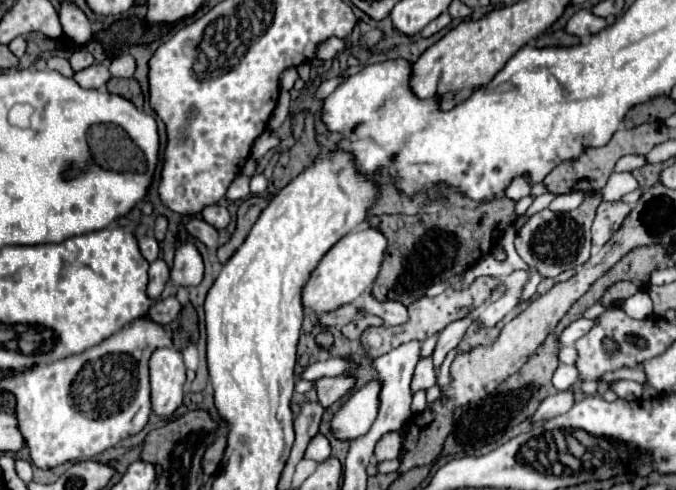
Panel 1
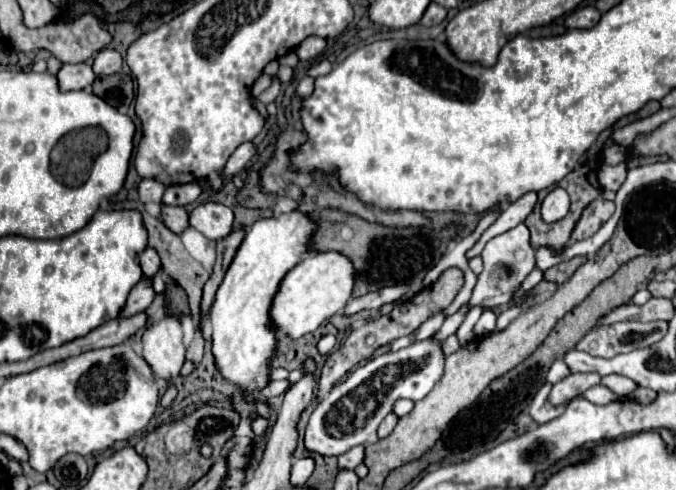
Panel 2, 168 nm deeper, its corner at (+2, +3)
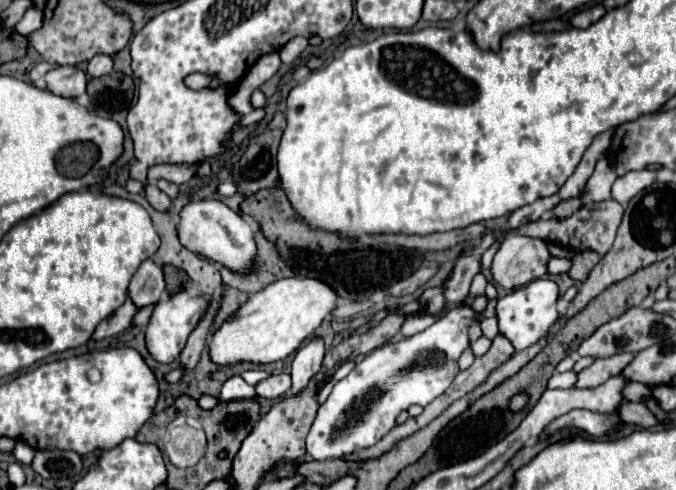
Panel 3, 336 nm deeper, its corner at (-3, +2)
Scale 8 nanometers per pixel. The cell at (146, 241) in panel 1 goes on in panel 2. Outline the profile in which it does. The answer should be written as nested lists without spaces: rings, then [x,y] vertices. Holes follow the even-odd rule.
[[[145,248],[139,254],[139,264],[141,264],[141,270],[143,270],[143,278],[147,278],[147,280],[153,280],[155,274],[159,272],[159,268],[161,268],[159,254],[153,248]]]

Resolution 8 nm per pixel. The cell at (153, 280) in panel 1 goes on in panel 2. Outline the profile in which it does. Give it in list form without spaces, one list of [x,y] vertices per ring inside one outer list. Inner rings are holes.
[[[143,278],[139,284],[135,284],[127,296],[127,302],[123,306],[123,310],[119,312],[119,318],[131,318],[139,312],[143,312],[155,298],[153,286]]]

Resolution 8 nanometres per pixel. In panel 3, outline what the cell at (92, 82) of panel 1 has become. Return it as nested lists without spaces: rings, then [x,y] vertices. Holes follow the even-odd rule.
[[[56,67],[46,73],[46,87],[54,95],[64,97],[78,97],[86,93],[88,75],[78,67]]]

